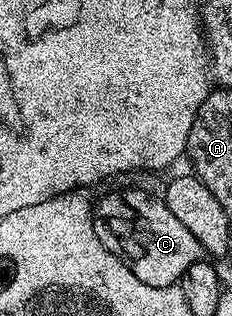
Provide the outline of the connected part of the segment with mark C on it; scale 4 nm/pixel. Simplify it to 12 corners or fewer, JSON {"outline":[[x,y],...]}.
{"outline":[[142,189],[104,194],[96,239],[141,281],[181,279],[200,243]]}

